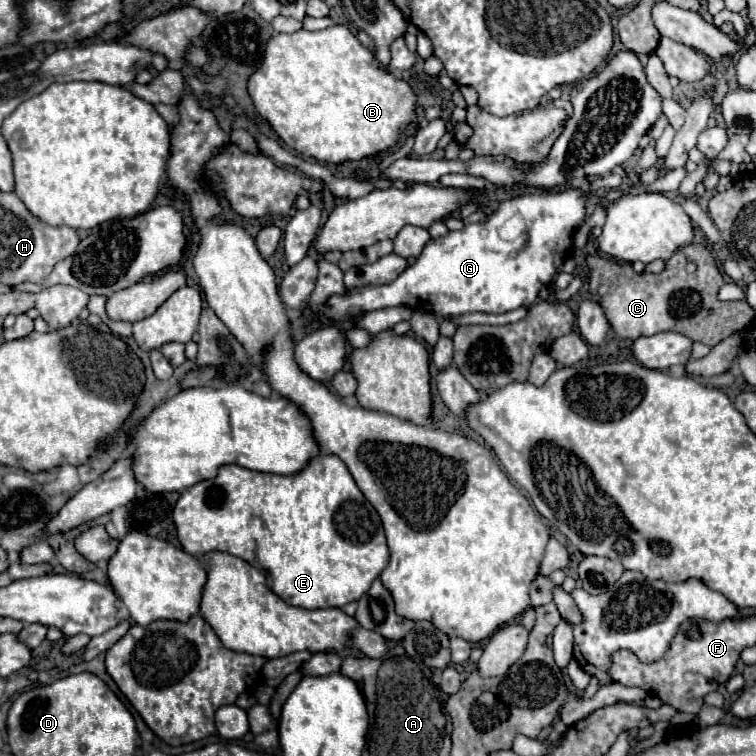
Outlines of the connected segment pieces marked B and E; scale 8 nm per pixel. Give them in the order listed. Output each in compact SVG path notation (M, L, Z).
M329 26L319 32L297 30L293 34L273 34L267 40L261 66L249 78L249 96L257 112L271 124L277 136L301 156L313 156L317 162L341 164L361 160L397 144L405 124L415 120L415 94L405 80L381 72L373 64L373 54L345 26Z
M323 454L317 456L309 462L309 466L305 470L301 470L299 474L293 476L277 476L277 474L263 474L263 472L251 472L247 468L229 464L219 468L219 474L215 480L203 480L195 486L191 486L189 490L185 490L181 494L181 498L177 500L175 508L173 508L173 520L177 526L177 536L181 546L193 554L193 556L203 556L205 552L213 552L213 550L221 550L221 552L229 552L233 556L239 556L243 560L247 560L249 564L253 564L255 568L259 568L265 578L267 578L267 586L271 592L275 592L281 600L285 600L291 606L299 606L299 608L343 608L349 602L359 600L371 586L371 582L375 578L379 578L379 574L383 572L383 568L389 562L389 550L387 550L387 542L385 542L385 532L379 520L377 510L371 506L371 502L363 496L363 492L357 488L351 472L347 470L347 466L343 464L341 458L337 458L335 454Z

